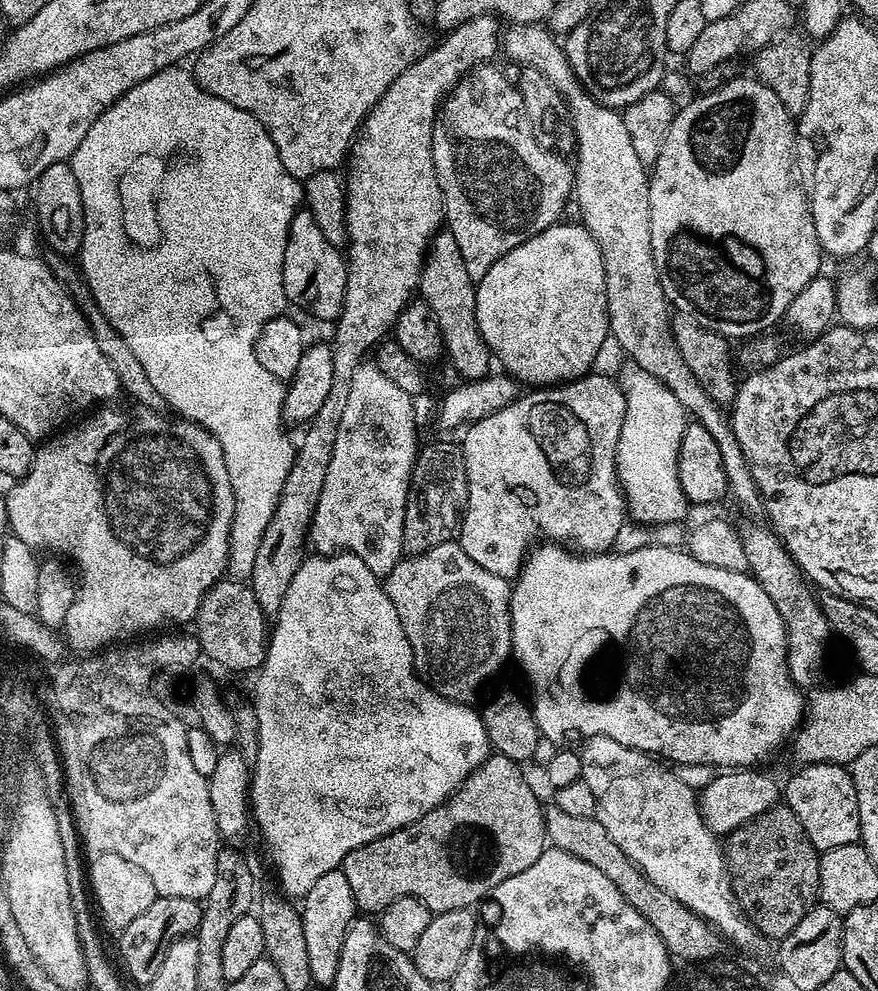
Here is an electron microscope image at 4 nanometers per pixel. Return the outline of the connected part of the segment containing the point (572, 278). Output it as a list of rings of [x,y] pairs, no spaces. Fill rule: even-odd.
[[[583,223],[551,224],[542,234],[514,246],[486,270],[486,278],[476,284],[476,317],[478,330],[498,364],[521,385],[559,386],[589,371],[604,339],[609,339],[606,270],[602,250]]]

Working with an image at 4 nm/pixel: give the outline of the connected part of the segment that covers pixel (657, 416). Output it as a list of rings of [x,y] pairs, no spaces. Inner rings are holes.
[[[629,367],[618,380],[626,398],[626,418],[616,447],[616,474],[633,521],[675,524],[683,521],[690,511],[678,474],[678,450],[686,427],[686,413],[662,381],[640,367]]]

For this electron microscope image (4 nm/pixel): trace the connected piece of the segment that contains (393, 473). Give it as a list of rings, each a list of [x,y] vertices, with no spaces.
[[[365,362],[360,365],[360,369],[354,374],[354,378],[350,382],[350,395],[346,398],[346,410],[342,410],[342,422],[338,422],[338,438],[334,438],[334,454],[330,458],[330,466],[326,470],[326,482],[322,482],[322,494],[318,498],[318,506],[312,512],[312,527],[310,529],[310,544],[312,544],[317,553],[335,554],[337,552],[352,552],[358,558],[362,558],[362,562],[366,562],[366,566],[370,566],[370,570],[376,576],[381,578],[390,574],[390,570],[394,570],[394,566],[405,555],[404,547],[404,519],[406,518],[406,502],[408,501],[408,489],[412,482],[412,467],[416,465],[416,457],[418,455],[418,443],[416,444],[416,408],[413,397],[406,394],[406,390],[394,386],[394,382],[390,382],[390,378],[386,378],[386,374],[382,374],[382,370],[376,367],[375,363]]]

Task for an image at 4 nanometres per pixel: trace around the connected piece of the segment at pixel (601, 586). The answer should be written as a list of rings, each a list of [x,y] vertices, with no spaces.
[[[552,542],[544,543],[548,544],[542,545],[543,543],[541,543],[529,551],[524,561],[524,567],[521,568],[519,576],[511,585],[512,605],[510,606],[510,614],[512,615],[512,656],[514,660],[520,663],[520,668],[524,671],[525,678],[528,679],[528,688],[532,691],[530,714],[535,718],[536,727],[545,741],[560,740],[563,736],[580,736],[579,738],[605,736],[606,738],[614,738],[614,742],[622,742],[622,746],[636,748],[640,752],[647,752],[653,757],[663,758],[665,761],[672,760],[673,765],[710,764],[720,770],[744,770],[749,766],[759,765],[756,764],[759,760],[766,759],[784,739],[787,741],[800,727],[804,718],[806,700],[801,689],[791,680],[791,674],[788,672],[787,630],[784,627],[783,618],[780,617],[774,606],[774,602],[770,600],[769,595],[766,594],[753,575],[747,571],[735,572],[734,570],[718,570],[718,566],[702,566],[702,562],[698,562],[687,550],[681,550],[680,548],[643,548],[633,552],[616,552],[615,554],[577,554],[567,547],[557,546]]]

